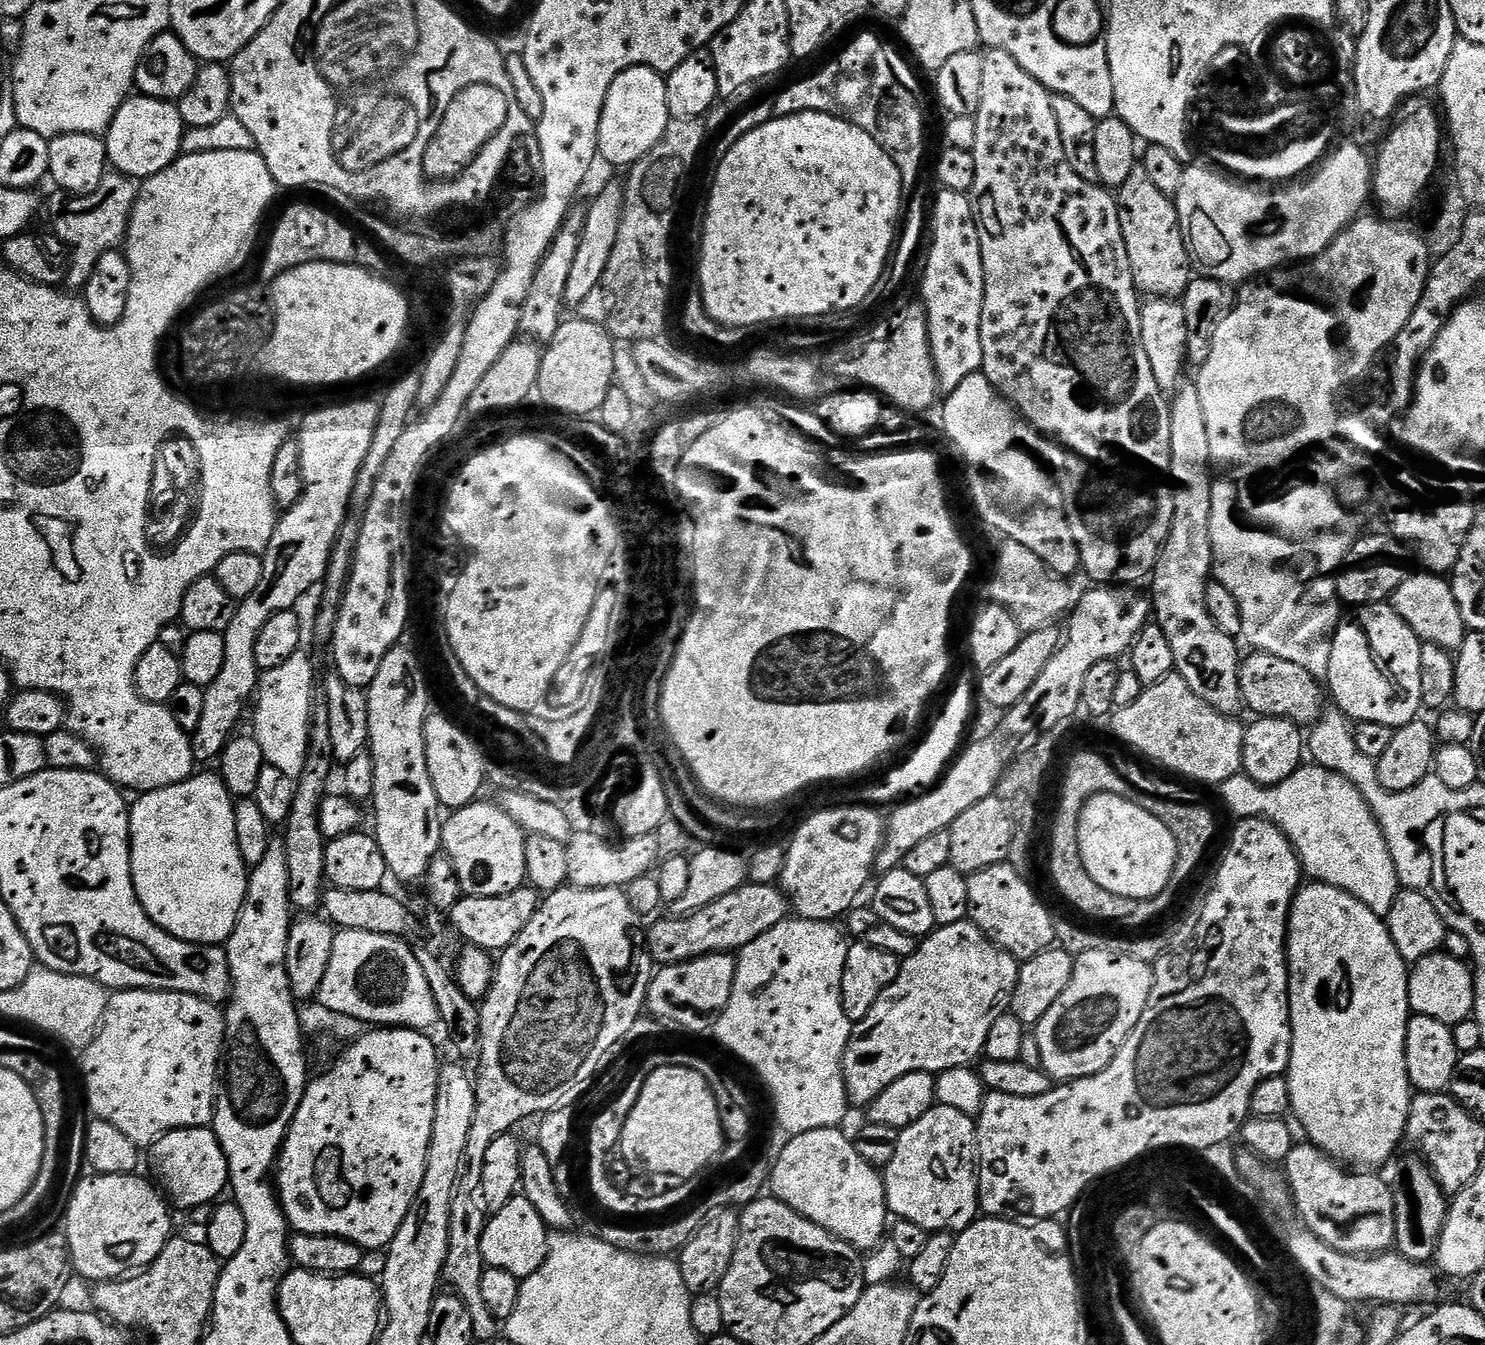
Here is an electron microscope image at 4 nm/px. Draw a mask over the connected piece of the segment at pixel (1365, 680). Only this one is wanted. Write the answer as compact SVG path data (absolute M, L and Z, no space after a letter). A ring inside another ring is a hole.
M1385 602L1383 604L1367 604L1365 608L1355 609L1355 611L1353 611L1351 614L1353 616L1350 617L1349 620L1348 617L1341 619L1340 624L1336 628L1336 632L1332 635L1332 649L1330 650L1330 666L1328 667L1328 674L1326 677L1326 683L1328 683L1329 688L1329 689L1327 688L1327 691L1330 693L1330 696L1331 696L1330 691L1332 691L1332 696L1334 699L1336 699L1333 700L1335 707L1339 708L1340 711L1343 712L1344 715L1348 717L1349 721L1359 722L1362 724L1365 724L1366 722L1382 722L1382 726L1390 726L1391 728L1393 728L1393 730L1401 728L1402 726L1406 726L1407 724L1410 723L1411 720L1417 719L1417 717L1419 717L1422 712L1422 658L1420 657L1420 646L1422 641L1420 641L1414 634L1414 630L1410 630L1410 626L1406 626L1406 622L1402 622L1402 618L1399 616L1399 614L1397 614L1396 611L1392 609L1391 603Z

